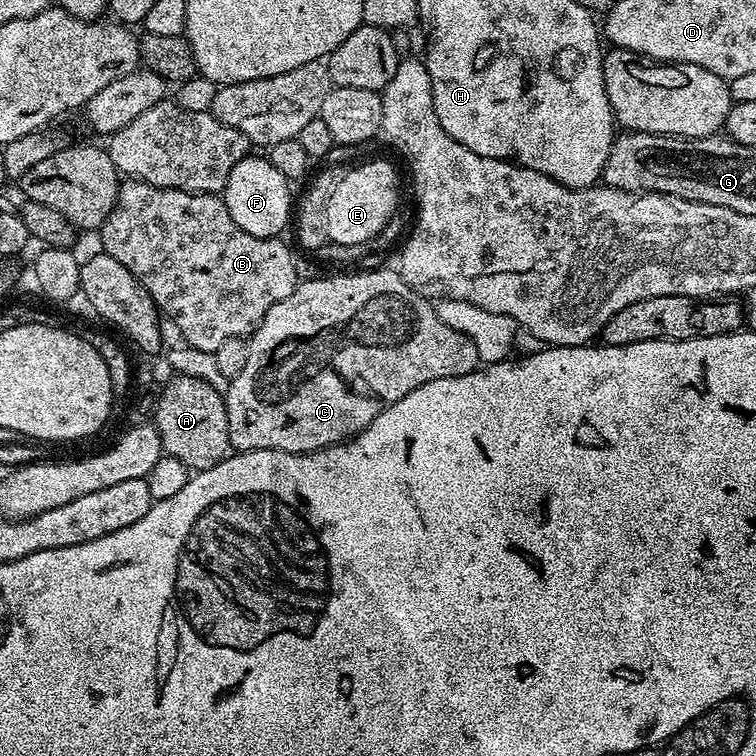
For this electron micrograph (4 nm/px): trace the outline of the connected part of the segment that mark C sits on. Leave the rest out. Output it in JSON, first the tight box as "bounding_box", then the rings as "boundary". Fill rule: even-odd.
{"bounding_box":[223,268,481,452],"boundary":[[[380,268],[377,272],[356,272],[353,276],[324,276],[321,280],[301,279],[290,298],[282,298],[270,310],[266,310],[266,318],[256,327],[248,340],[249,356],[242,374],[227,381],[223,393],[226,414],[230,422],[230,445],[236,452],[253,452],[254,450],[278,450],[279,452],[317,452],[320,448],[328,448],[331,444],[342,444],[360,435],[360,431],[382,410],[394,406],[398,398],[406,398],[410,390],[418,390],[418,386],[426,386],[426,382],[434,382],[434,378],[458,378],[462,374],[470,374],[481,367],[478,350],[474,342],[466,338],[466,334],[458,334],[458,330],[446,326],[442,318],[438,318],[433,301],[420,296],[405,282],[399,271]]]}

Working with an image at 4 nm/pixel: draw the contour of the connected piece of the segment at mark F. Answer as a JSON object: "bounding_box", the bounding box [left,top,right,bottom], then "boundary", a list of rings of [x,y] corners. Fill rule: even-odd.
{"bounding_box":[222,154,294,238],"boundary":[[[249,154],[230,170],[230,178],[226,178],[226,186],[222,199],[226,210],[230,210],[230,218],[246,230],[246,234],[254,234],[258,238],[267,236],[276,238],[281,235],[284,227],[289,227],[290,217],[294,212],[294,192],[290,189],[290,182],[274,170],[274,166],[263,155]]]}

